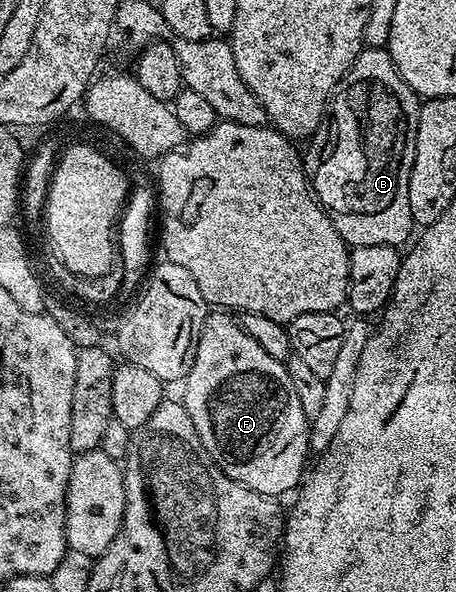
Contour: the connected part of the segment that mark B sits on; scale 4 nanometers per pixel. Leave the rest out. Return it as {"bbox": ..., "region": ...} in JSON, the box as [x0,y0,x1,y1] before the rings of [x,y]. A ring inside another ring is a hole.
{"bbox":[310,46,421,248],"region":[[[368,46],[361,50],[342,80],[336,83],[330,99],[332,127],[328,130],[320,163],[317,164],[316,171],[311,171],[310,185],[316,201],[324,207],[328,219],[334,224],[334,228],[338,228],[342,240],[349,247],[386,244],[400,248],[413,237],[414,223],[410,216],[408,185],[416,155],[421,105],[421,99],[397,72],[387,49],[378,46]]]}

